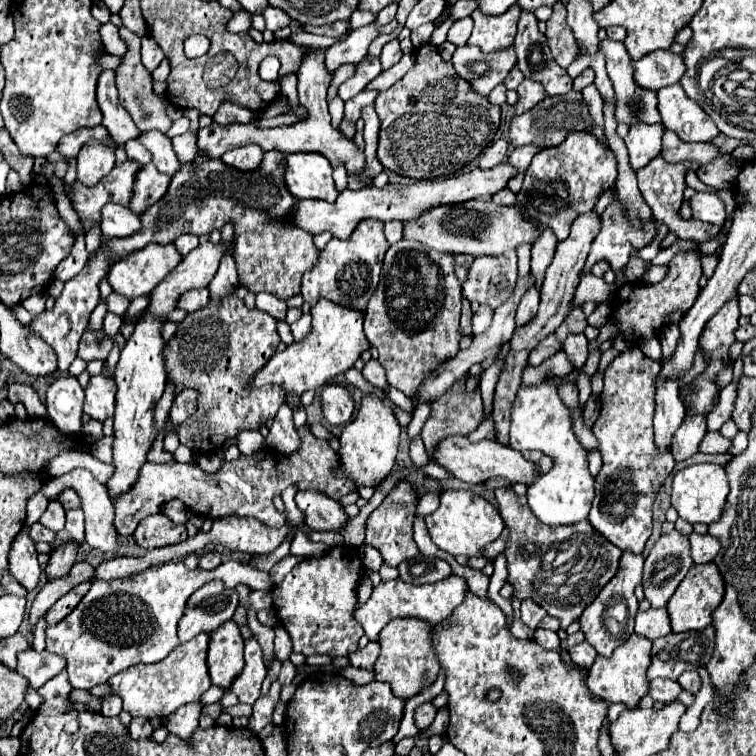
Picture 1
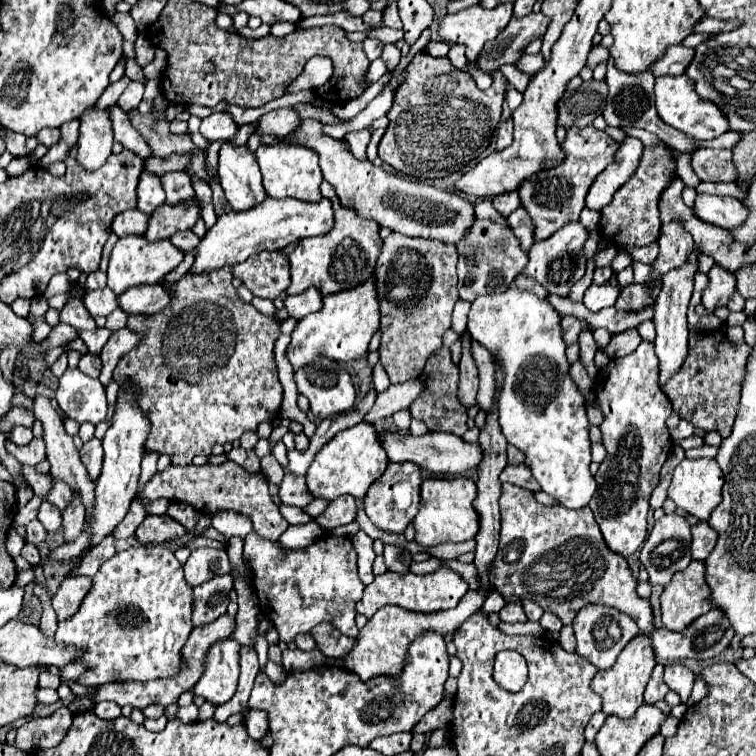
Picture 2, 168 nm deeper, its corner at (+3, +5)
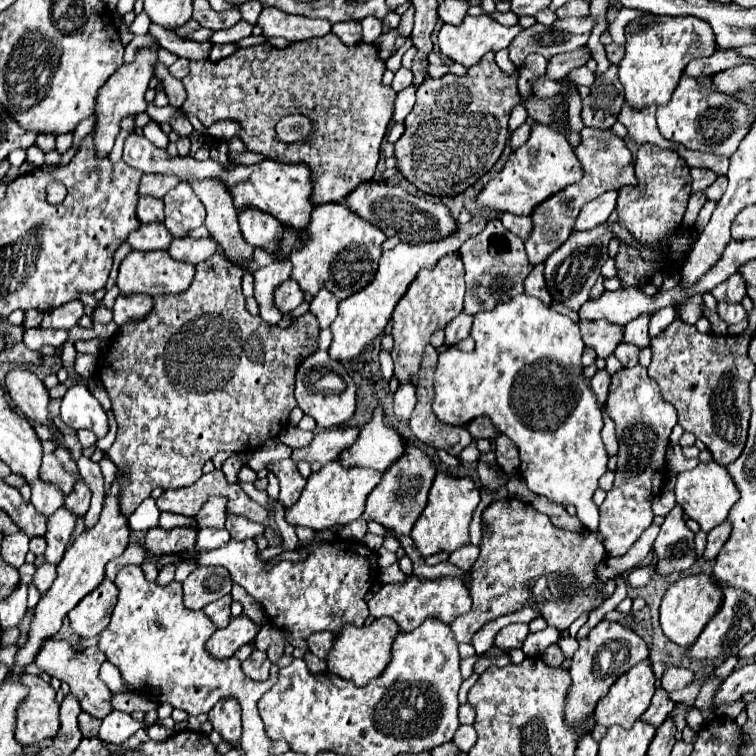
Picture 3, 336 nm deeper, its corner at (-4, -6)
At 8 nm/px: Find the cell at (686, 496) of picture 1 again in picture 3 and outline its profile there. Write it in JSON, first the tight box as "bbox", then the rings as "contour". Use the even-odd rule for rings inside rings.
{"bbox":[674,462,740,532],"contour":[[[700,462],[694,470],[678,474],[674,494],[676,494],[676,502],[684,508],[684,512],[692,520],[696,520],[700,524],[700,528],[704,532],[710,532],[712,528],[722,524],[728,518],[730,508],[738,502],[738,496],[740,496],[734,480],[726,472],[726,468],[716,462]]]}

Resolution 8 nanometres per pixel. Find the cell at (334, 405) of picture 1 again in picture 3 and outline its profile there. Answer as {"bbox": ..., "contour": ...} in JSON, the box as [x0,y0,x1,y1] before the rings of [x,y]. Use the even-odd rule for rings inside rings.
{"bbox":[294,350,356,428],"contour":[[[318,350],[316,354],[302,360],[296,372],[296,384],[294,384],[294,398],[298,406],[304,410],[304,414],[312,416],[318,426],[322,428],[336,428],[348,422],[356,408],[356,386],[344,366],[338,360],[332,360],[328,352]]]}

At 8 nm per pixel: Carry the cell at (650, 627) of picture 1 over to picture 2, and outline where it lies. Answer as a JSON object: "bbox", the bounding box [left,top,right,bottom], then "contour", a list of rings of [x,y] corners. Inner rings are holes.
{"bbox":[491,485,655,631],"contour":[[[503,485],[501,497],[501,539],[499,539],[499,551],[493,561],[491,569],[491,583],[497,591],[501,591],[505,597],[521,597],[537,603],[545,611],[555,613],[563,623],[571,623],[571,619],[577,615],[581,607],[587,603],[601,603],[619,609],[621,613],[627,613],[633,617],[637,627],[641,631],[655,625],[655,615],[649,599],[641,599],[635,591],[637,579],[633,577],[627,559],[619,553],[613,553],[599,531],[599,525],[593,519],[593,513],[589,507],[585,509],[561,509],[561,507],[545,507],[537,503],[531,495],[531,491],[517,487],[517,485]],[[515,545],[521,545],[519,557],[515,555]]]}

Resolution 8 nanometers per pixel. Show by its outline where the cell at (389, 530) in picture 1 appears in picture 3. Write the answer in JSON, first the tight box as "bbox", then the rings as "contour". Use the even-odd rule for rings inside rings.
{"bbox":[362,440,436,534],"contour":[[[404,440],[404,448],[406,448],[404,456],[400,456],[400,460],[396,460],[396,464],[392,464],[392,468],[388,468],[382,474],[380,484],[376,484],[376,488],[368,494],[362,518],[374,520],[374,522],[378,522],[386,528],[392,528],[400,534],[410,534],[414,522],[426,508],[428,490],[436,476],[436,464],[432,462],[432,458],[428,454],[424,454],[420,448],[412,446],[406,440]]]}

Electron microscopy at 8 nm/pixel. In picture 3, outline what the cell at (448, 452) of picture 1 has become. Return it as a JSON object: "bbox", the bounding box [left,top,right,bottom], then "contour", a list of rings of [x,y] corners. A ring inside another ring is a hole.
{"bbox":[338,404,404,472],"contour":[[[378,404],[374,408],[374,416],[368,424],[360,428],[360,436],[352,448],[340,452],[338,462],[342,466],[360,466],[374,468],[384,472],[390,464],[394,464],[404,454],[404,442],[390,426],[384,422],[384,410]]]}

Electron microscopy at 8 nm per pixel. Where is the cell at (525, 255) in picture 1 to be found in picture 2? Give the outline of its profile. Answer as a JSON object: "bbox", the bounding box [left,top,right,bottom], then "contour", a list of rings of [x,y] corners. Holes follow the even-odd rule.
{"bbox":[474,200,509,227],"contour":[[[483,200],[475,203],[474,209],[475,215],[478,219],[490,219],[509,227],[507,218],[504,218],[500,213],[498,213],[491,200]]]}

